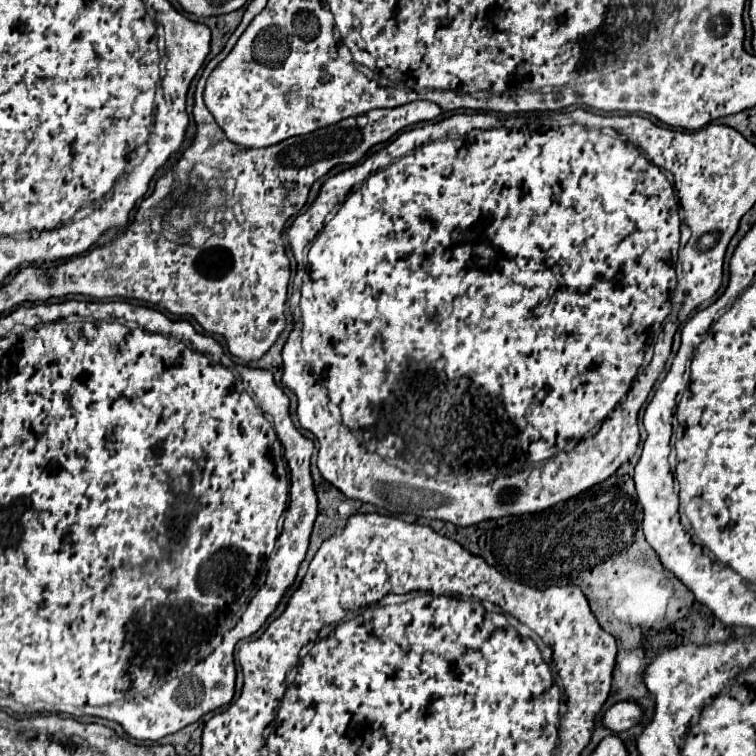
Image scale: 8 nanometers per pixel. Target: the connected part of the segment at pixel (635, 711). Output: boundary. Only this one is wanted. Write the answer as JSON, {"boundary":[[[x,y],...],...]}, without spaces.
{"boundary":[[[622,701],[614,703],[604,715],[602,715],[602,725],[610,729],[612,733],[628,731],[632,725],[636,725],[642,717],[642,709],[632,703],[632,701]]]}

